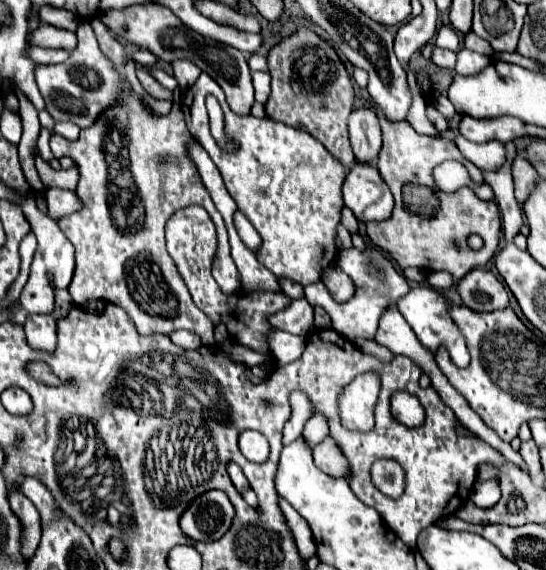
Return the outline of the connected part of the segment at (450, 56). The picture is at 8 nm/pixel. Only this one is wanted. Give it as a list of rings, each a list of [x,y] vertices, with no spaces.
[[[435,48],[431,60],[433,60],[437,66],[441,66],[441,68],[451,68],[451,70],[453,70],[453,68],[455,68],[455,62],[457,62],[457,52]]]

